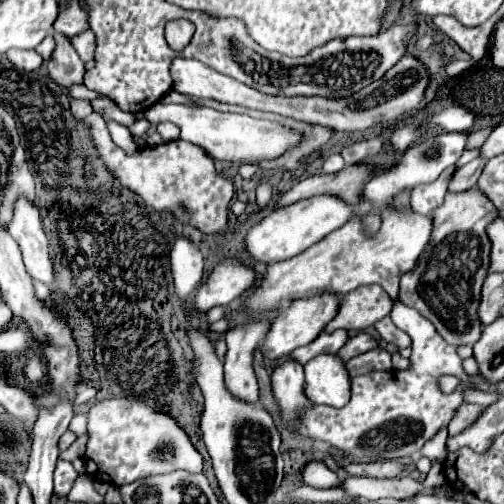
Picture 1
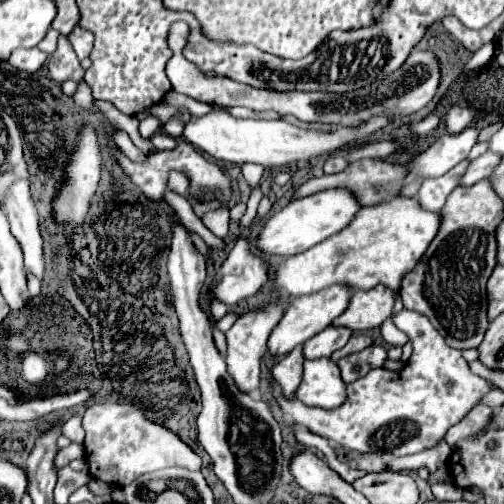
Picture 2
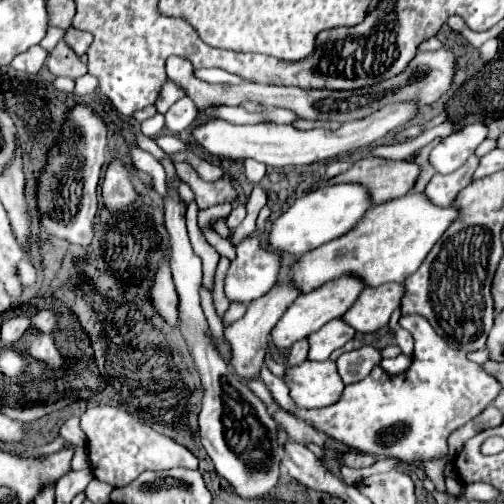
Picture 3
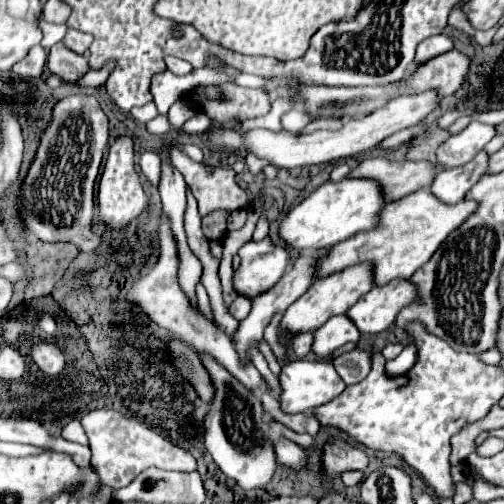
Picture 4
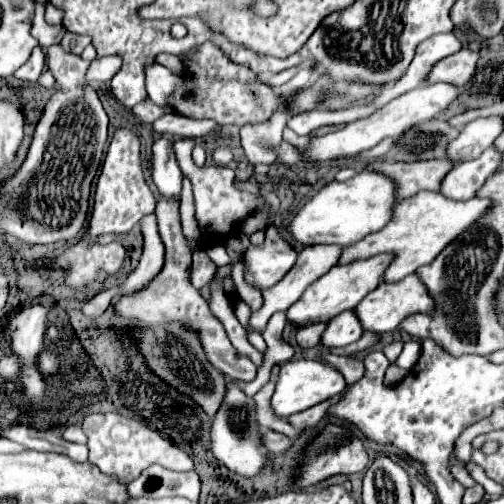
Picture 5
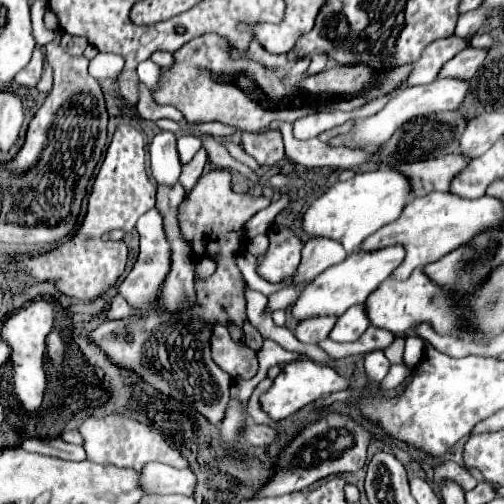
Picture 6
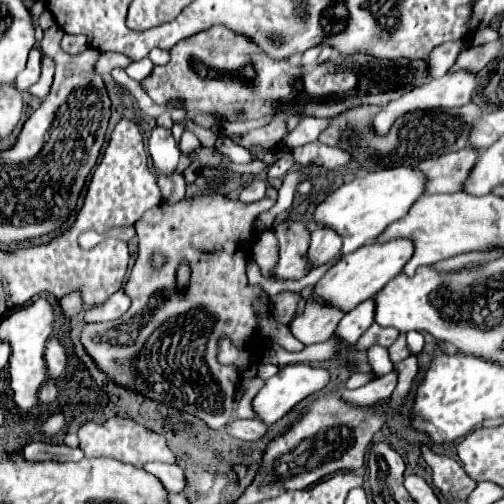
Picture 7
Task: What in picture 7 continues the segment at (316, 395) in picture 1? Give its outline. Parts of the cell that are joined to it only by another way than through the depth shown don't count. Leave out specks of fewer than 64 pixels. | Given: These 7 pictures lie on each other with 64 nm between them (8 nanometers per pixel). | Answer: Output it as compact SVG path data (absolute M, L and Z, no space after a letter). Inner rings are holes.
M290 364L280 368L280 372L272 378L266 380L264 388L256 394L256 398L252 400L252 408L256 412L256 416L264 422L264 424L274 424L276 420L280 420L284 414L288 414L300 400L308 398L314 392L320 392L326 384L330 382L330 374L328 370L322 368L314 368L310 364Z

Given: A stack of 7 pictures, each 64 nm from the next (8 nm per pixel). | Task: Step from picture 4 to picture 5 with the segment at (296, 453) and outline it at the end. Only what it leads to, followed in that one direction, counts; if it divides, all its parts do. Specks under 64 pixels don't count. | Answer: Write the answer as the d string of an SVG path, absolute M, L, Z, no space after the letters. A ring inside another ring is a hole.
M262 430L260 436L262 436L262 438L260 438L262 446L264 446L268 452L272 452L272 454L284 452L284 450L292 444L288 436L284 436L284 434L280 434L280 432L274 432L274 430Z

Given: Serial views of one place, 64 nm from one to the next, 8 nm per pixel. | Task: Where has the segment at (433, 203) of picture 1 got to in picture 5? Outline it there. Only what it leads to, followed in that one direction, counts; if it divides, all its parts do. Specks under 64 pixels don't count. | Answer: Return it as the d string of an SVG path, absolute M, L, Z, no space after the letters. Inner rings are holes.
M492 146L484 150L480 158L456 164L456 168L448 172L448 178L444 180L440 192L452 200L474 198L478 190L484 186L484 182L500 170L500 164L502 164L502 152L498 152Z

